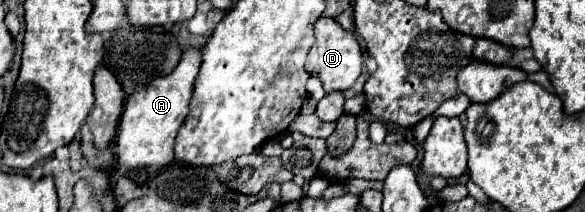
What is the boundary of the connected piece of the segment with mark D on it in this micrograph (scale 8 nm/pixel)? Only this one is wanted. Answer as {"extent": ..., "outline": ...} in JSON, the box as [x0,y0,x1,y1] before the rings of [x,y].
{"extent":[305,17,363,93],"outline":[[[321,17],[315,23],[315,45],[309,51],[305,69],[311,75],[317,75],[323,81],[323,89],[327,93],[345,91],[361,75],[361,69],[363,69],[363,51],[361,51],[361,45],[355,39],[355,35],[351,31],[345,31],[335,19]]]}

